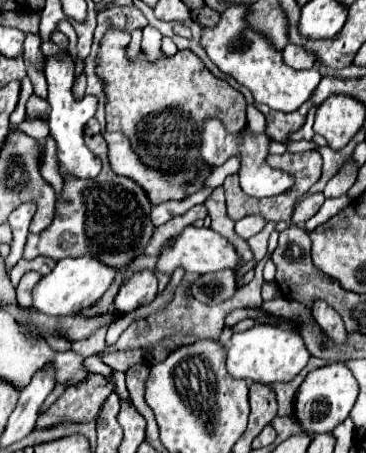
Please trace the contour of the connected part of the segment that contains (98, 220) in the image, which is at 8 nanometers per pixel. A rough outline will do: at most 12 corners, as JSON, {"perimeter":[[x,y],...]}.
{"perimeter":[[63,175],[53,223],[26,260],[95,257],[121,269],[155,225],[131,177]]}

